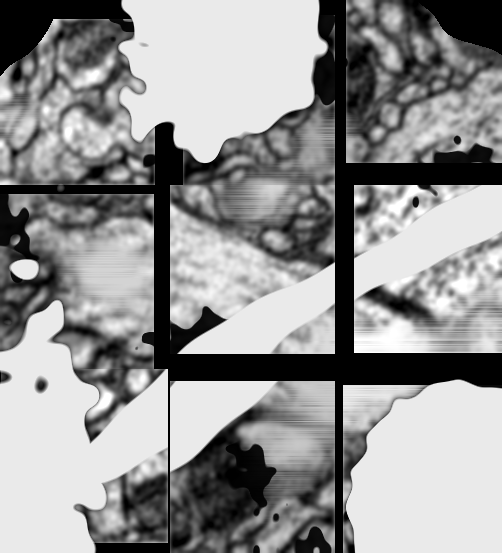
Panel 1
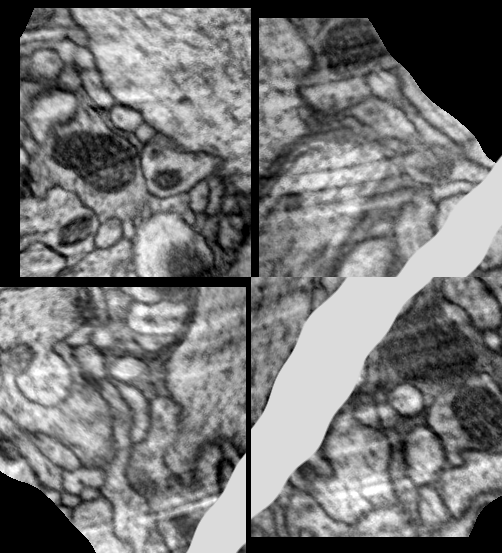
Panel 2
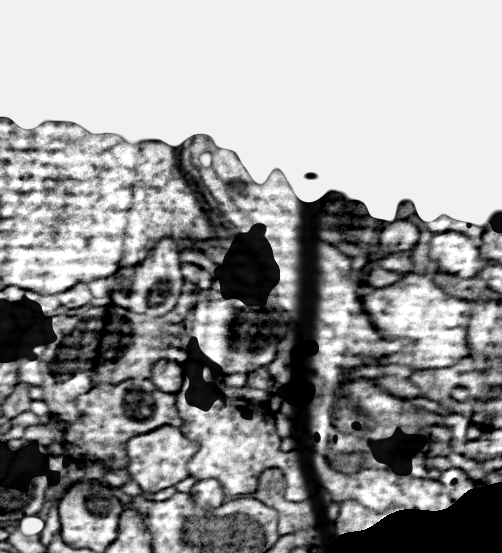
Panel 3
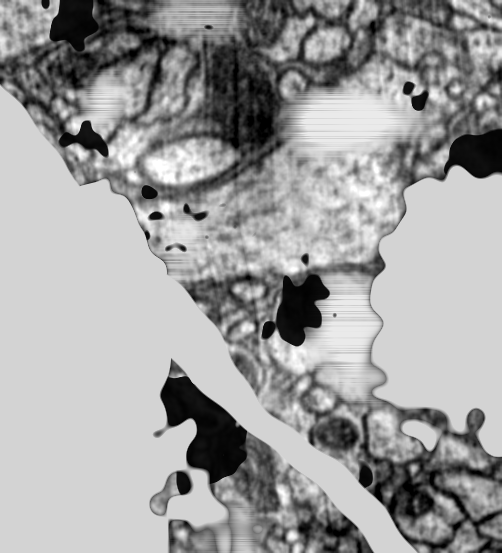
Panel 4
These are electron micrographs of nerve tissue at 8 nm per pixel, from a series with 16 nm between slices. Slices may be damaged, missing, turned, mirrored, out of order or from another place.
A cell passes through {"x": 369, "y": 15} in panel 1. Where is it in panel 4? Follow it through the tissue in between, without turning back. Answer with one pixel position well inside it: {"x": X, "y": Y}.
{"x": 281, "y": 551}

